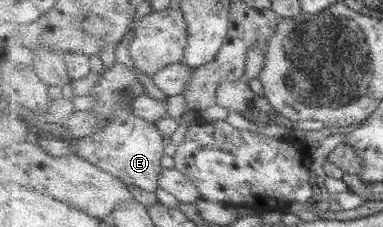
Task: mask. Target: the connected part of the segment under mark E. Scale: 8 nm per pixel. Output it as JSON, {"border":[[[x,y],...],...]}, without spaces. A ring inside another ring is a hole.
{"border":[[[114,63],[111,68],[101,72],[101,79],[89,92],[97,101],[97,107],[91,109],[89,114],[105,120],[105,127],[89,137],[78,138],[74,149],[77,156],[113,174],[123,183],[154,193],[160,188],[159,176],[163,172],[163,136],[159,134],[157,126],[131,111],[133,101],[145,94],[145,86],[139,82],[136,74],[137,70],[133,72],[122,63]]]}

